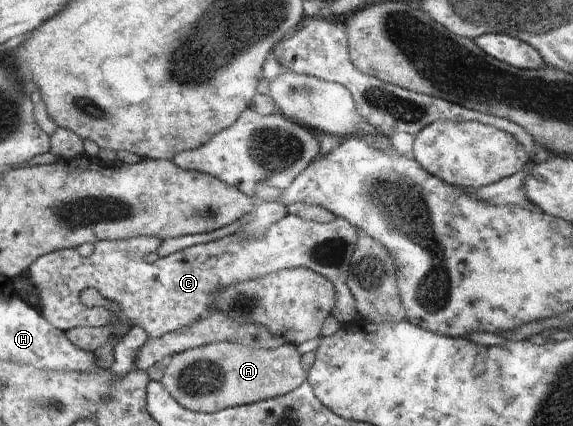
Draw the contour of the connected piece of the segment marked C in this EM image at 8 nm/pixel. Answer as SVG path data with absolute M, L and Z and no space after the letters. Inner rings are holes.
M288 214L273 222L267 228L267 232L263 232L263 235L257 239L241 239L236 235L227 235L187 247L152 263L146 263L132 250L128 250L126 239L104 239L95 244L95 252L88 257L80 255L78 249L64 249L42 255L31 263L27 274L36 288L42 314L48 322L52 323L52 326L61 331L68 331L74 327L103 327L112 325L118 320L128 327L141 326L150 340L154 340L172 331L196 324L210 313L215 297L227 287L270 275L272 272L293 268L313 270L324 275L334 285L337 301L331 315L341 324L346 324L354 321L359 314L354 297L348 288L347 278L351 256L361 235L359 228L340 217L336 217L329 223L317 223ZM84 288L95 288L104 298L113 302L117 309L111 311L106 306L86 307L79 300L79 293Z

